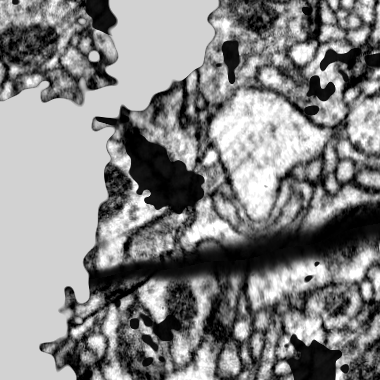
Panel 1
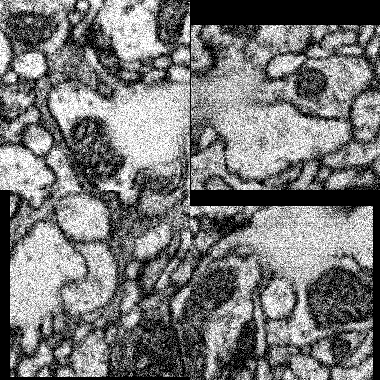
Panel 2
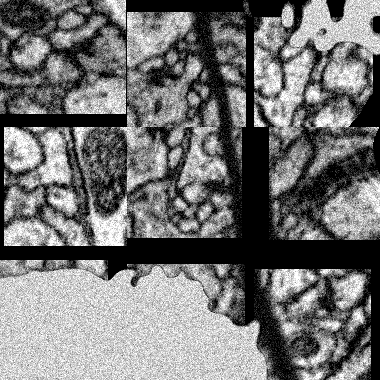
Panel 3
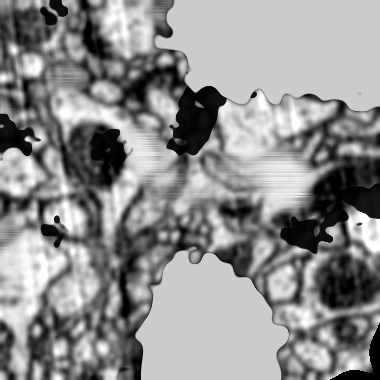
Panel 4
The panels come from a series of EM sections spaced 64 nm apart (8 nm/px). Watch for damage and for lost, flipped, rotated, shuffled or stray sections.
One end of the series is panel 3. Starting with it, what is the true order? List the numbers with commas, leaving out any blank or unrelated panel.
3, 1, 4, 2

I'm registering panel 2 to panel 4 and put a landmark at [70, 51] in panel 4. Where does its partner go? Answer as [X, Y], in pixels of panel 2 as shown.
[69, 51]

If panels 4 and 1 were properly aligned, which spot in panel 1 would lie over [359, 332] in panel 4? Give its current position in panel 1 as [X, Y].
[352, 308]

